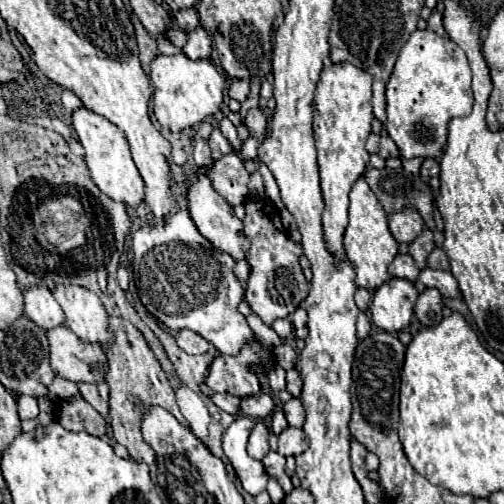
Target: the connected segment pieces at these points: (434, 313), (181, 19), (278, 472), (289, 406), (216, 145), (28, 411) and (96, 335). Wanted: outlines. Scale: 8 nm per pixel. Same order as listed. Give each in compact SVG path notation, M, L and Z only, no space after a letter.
M425 289L415 305L415 317L423 325L437 325L443 319L443 299L437 289Z
M183 9L175 13L175 23L183 29L183 31L193 31L199 27L199 15L195 9Z
M269 451L269 453L263 457L263 465L265 465L265 469L267 469L267 473L269 473L271 477L277 477L277 481L281 483L285 495L289 495L289 493L293 491L293 483L291 483L291 479L285 475L285 457L281 457L281 455L275 453L275 451Z
M291 399L283 405L283 413L289 421L291 427L303 427L305 423L305 409L303 409L303 403L301 399Z
M213 129L211 139L209 139L209 147L213 149L213 159L221 159L223 155L227 155L227 153L233 151L231 143L223 137L223 133L219 129Z
M21 395L21 397L17 399L17 405L19 405L19 417L21 417L21 419L37 419L39 407L37 407L37 399L35 399L35 397Z
M55 285L53 295L65 313L69 329L73 329L83 341L97 341L107 349L109 327L105 325L107 311L101 305L101 299L79 285Z

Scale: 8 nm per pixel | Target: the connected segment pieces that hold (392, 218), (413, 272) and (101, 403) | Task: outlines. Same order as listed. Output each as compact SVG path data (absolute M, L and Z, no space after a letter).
M409 209L401 211L401 213L393 213L389 215L389 229L393 233L393 237L399 243L409 245L411 241L415 241L421 231L423 231L423 219L419 213L413 213Z
M397 255L387 271L391 277L399 277L399 279L407 279L407 281L417 281L417 277L419 277L419 269L415 267L413 257L409 257L409 255Z
M101 381L101 383L79 383L79 393L103 417L107 417L107 413L109 413L109 389L107 389L105 381Z

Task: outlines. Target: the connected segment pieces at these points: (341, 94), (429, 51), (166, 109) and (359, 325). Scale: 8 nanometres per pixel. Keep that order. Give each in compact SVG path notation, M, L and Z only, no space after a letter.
M327 63L321 73L321 81L315 93L315 141L321 171L321 189L325 199L323 229L327 247L335 257L345 257L343 253L343 233L347 225L349 191L357 177L367 169L369 153L365 151L365 141L371 133L373 109L371 109L371 75L351 63Z
M415 31L401 47L387 81L385 129L399 147L403 159L439 159L447 145L447 125L455 117L469 115L473 107L471 67L459 45L433 31Z
M183 53L179 55L157 55L151 63L151 83L155 87L153 93L153 113L161 127L177 133L185 127L195 127L203 119L213 117L219 113L219 107L223 103L223 89L225 89L225 77L219 75L219 71L207 61L191 61Z
M361 312L357 318L356 323L357 337L359 340L363 340L370 332L371 321L367 313Z

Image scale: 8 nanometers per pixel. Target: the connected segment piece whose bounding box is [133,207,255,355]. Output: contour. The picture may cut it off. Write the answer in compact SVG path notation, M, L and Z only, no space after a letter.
M177 209L171 213L163 223L145 223L133 233L133 271L135 271L135 283L139 291L141 303L157 317L165 327L181 331L189 329L205 337L209 343L213 343L223 355L237 355L241 347L255 341L255 333L247 325L247 319L239 313L237 305L243 301L245 289L241 287L239 279L233 273L233 257L229 253L217 251L195 227L189 209Z

